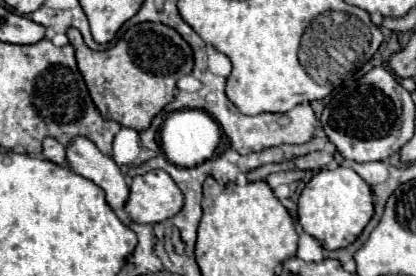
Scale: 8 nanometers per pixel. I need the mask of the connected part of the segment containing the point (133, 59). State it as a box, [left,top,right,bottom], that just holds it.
[66,23,194,131]

